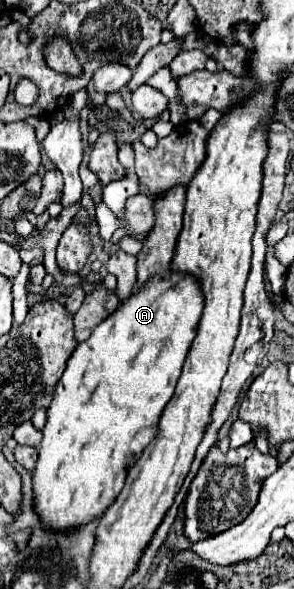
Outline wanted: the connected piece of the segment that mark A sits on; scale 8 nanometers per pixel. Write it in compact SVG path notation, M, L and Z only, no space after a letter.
M166 272L166 278L154 278L154 282L148 282L138 294L132 294L122 302L112 318L100 322L92 336L72 352L68 366L56 384L54 398L46 408L46 426L38 448L38 462L32 470L34 512L46 532L70 534L80 530L102 518L118 498L128 470L152 442L160 414L174 394L200 314L202 290L198 290L198 282L194 282L190 274Z

